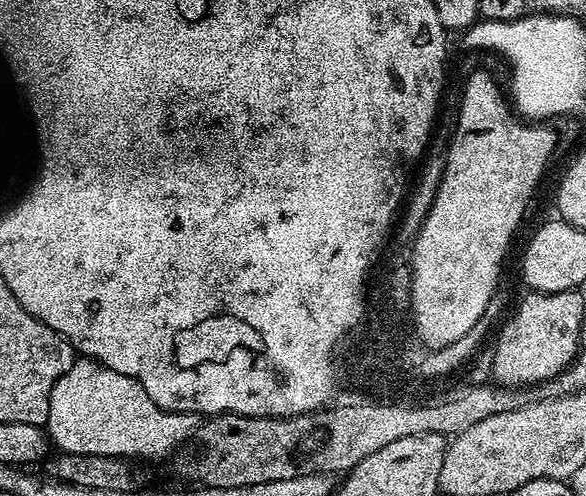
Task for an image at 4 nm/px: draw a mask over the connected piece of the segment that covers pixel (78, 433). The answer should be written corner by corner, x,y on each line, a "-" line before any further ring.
76,359
73,367
69,367
69,371
65,371
65,375
61,375
61,379
57,379
57,383
53,387
53,391
49,395
49,419
45,426
45,432
54,445
56,450
65,453
80,453
81,455
109,455
110,457
126,457
128,459
136,459
140,457
143,461
155,461
158,457
163,457
178,441
183,441
187,436
194,434
201,424
201,417
198,413
174,413
168,409
157,407
157,403
153,403
153,399
149,397
149,391
145,391
145,387
141,387
141,383
137,383
135,377
129,375
121,375
117,371
113,371
109,367
105,367
99,361
90,359

